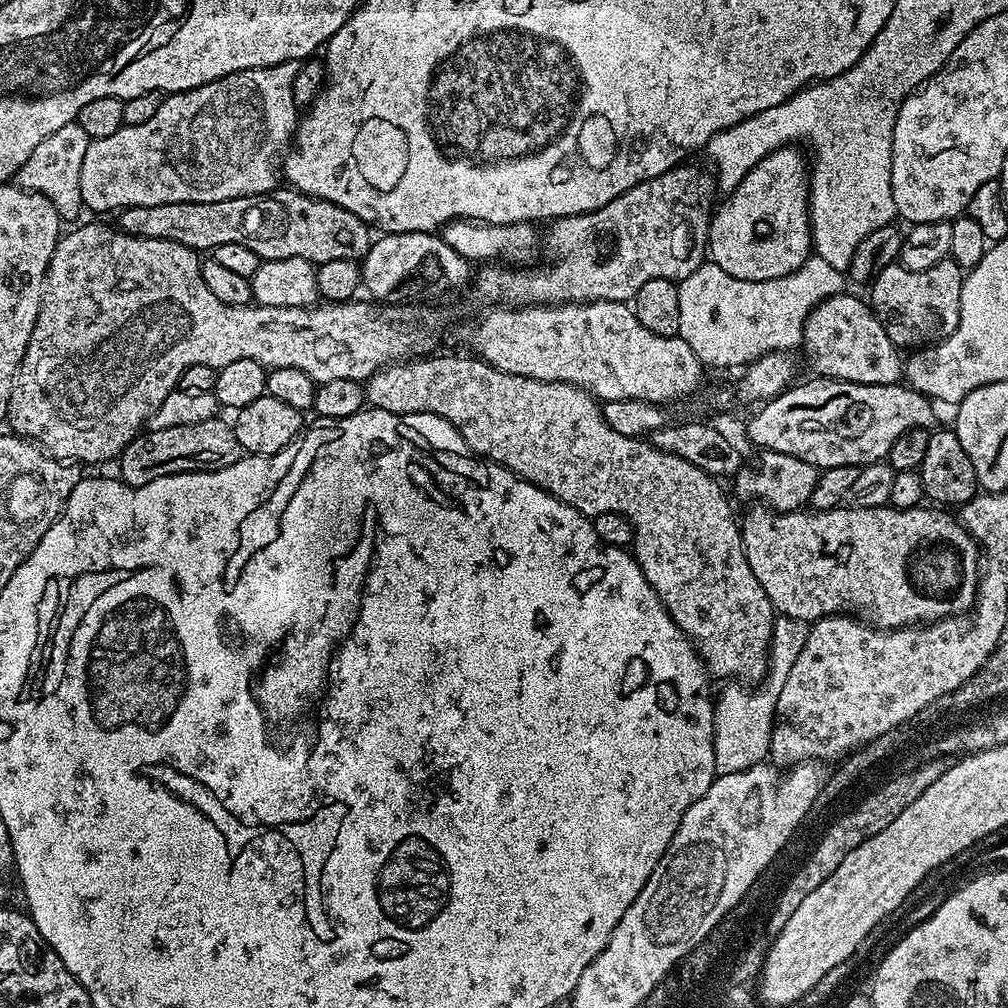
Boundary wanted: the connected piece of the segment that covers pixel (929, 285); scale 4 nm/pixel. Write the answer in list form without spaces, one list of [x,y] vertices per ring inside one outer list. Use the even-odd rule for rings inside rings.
[[[951,258],[930,270],[906,270],[899,262],[886,266],[870,285],[870,303],[882,330],[901,350],[923,350],[954,334],[960,317],[965,273]]]

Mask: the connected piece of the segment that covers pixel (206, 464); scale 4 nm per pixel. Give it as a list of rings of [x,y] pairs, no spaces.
[[[215,418],[206,422],[194,422],[194,426],[170,426],[170,430],[144,430],[140,435],[124,447],[118,457],[120,464],[119,479],[137,488],[146,486],[146,482],[154,482],[159,476],[177,476],[183,472],[217,472],[219,468],[234,466],[234,462],[244,459],[246,453],[242,442],[234,434],[232,424],[223,418]]]

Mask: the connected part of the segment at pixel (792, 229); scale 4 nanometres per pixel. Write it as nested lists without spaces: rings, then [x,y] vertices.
[[[789,146],[762,158],[735,190],[727,193],[728,201],[713,211],[707,255],[726,274],[743,280],[782,278],[808,261],[813,251],[808,221],[810,164],[799,151],[799,147]]]

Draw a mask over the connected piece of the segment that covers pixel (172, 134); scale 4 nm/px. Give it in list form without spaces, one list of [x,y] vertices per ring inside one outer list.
[[[291,60],[226,74],[214,82],[206,82],[206,86],[165,95],[162,106],[158,106],[154,118],[147,122],[125,124],[110,134],[110,138],[89,140],[80,175],[84,208],[115,213],[134,206],[226,202],[230,198],[275,192],[282,180],[282,161],[296,135],[298,107],[294,100],[294,80],[299,70],[300,64]]]

